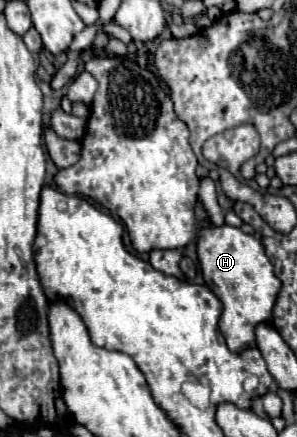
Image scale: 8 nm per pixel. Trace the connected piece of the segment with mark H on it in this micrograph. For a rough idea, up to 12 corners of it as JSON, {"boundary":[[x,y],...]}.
{"boundary":[[199,231],[205,285],[223,303],[229,349],[257,347],[281,281],[261,241]]}

